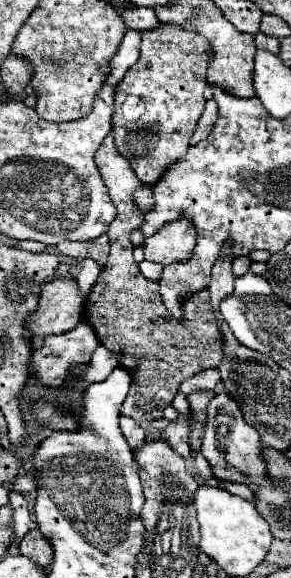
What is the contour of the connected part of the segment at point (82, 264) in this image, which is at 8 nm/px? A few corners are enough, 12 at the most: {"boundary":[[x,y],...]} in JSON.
{"boundary":[[85,258],[66,269],[60,265],[53,278],[64,275],[77,278],[87,296],[97,276],[101,274],[99,262]]}

